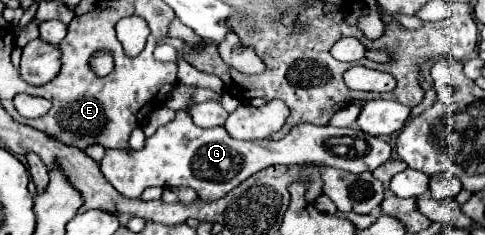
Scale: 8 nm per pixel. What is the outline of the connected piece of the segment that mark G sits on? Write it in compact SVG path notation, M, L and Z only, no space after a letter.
M177 110L177 118L161 126L139 152L113 152L107 150L101 160L101 172L111 186L125 198L139 198L149 186L189 186L201 200L217 200L229 194L243 180L271 164L303 164L319 162L325 166L341 168L353 174L373 172L377 166L387 162L391 146L381 138L373 138L357 128L335 128L297 124L281 140L257 140L241 142L233 140L225 128L197 128L191 118Z

